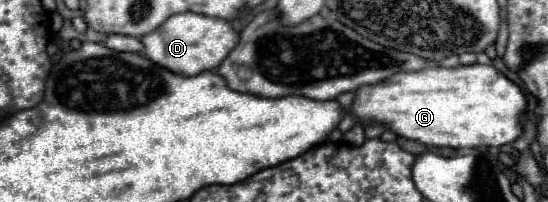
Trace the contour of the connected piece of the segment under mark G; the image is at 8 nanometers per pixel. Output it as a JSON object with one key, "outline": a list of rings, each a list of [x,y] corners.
{"outline":[[[471,64],[457,68],[431,66],[415,74],[395,74],[395,78],[389,78],[387,82],[359,88],[355,102],[351,106],[351,114],[357,116],[363,124],[381,122],[403,138],[417,140],[427,146],[449,146],[455,150],[479,146],[503,146],[515,142],[523,134],[525,112],[527,112],[527,96],[515,82],[511,82],[505,74],[501,74],[497,68],[489,64]]]}

